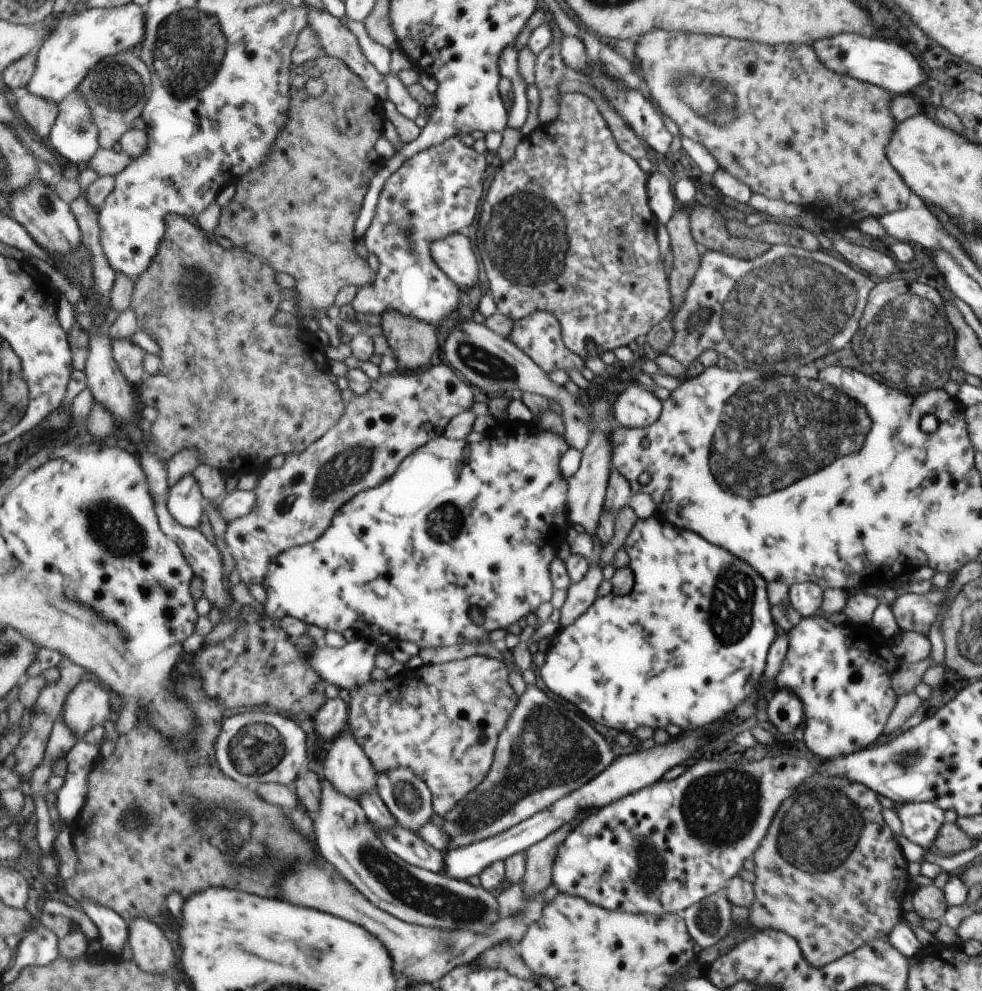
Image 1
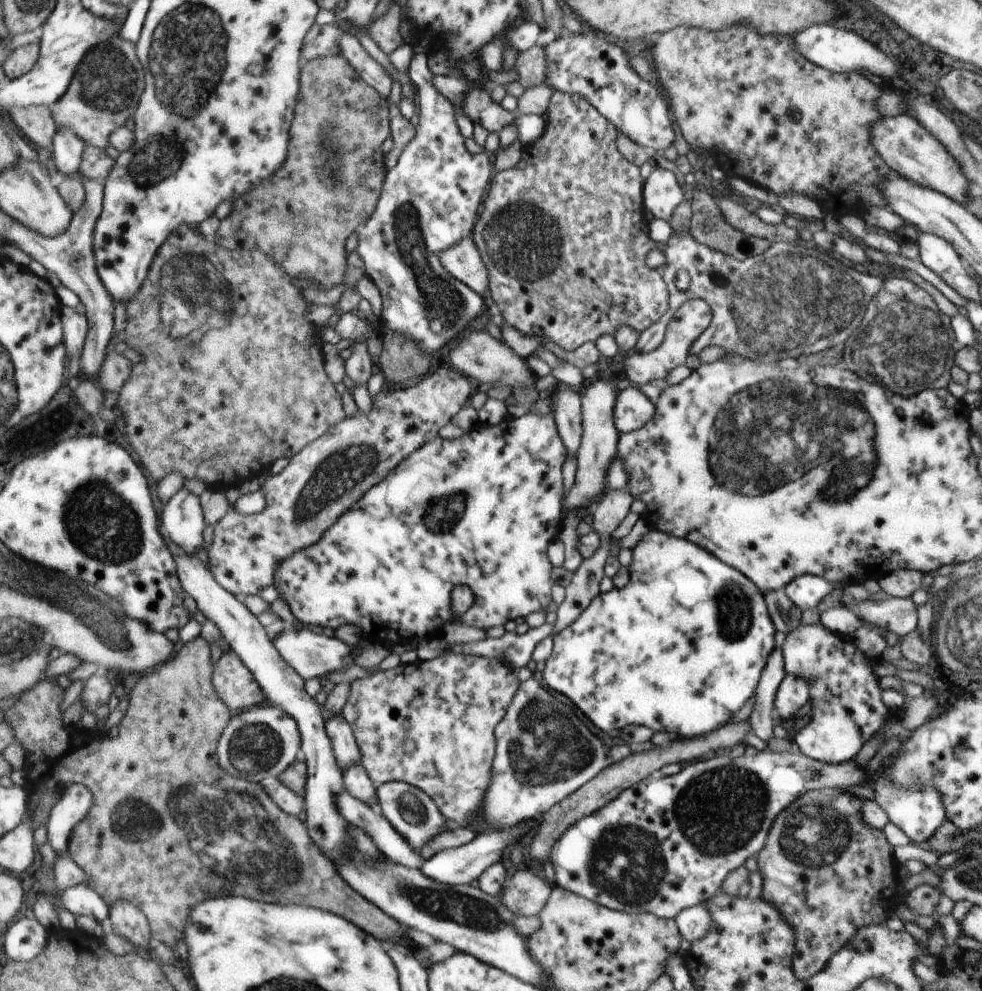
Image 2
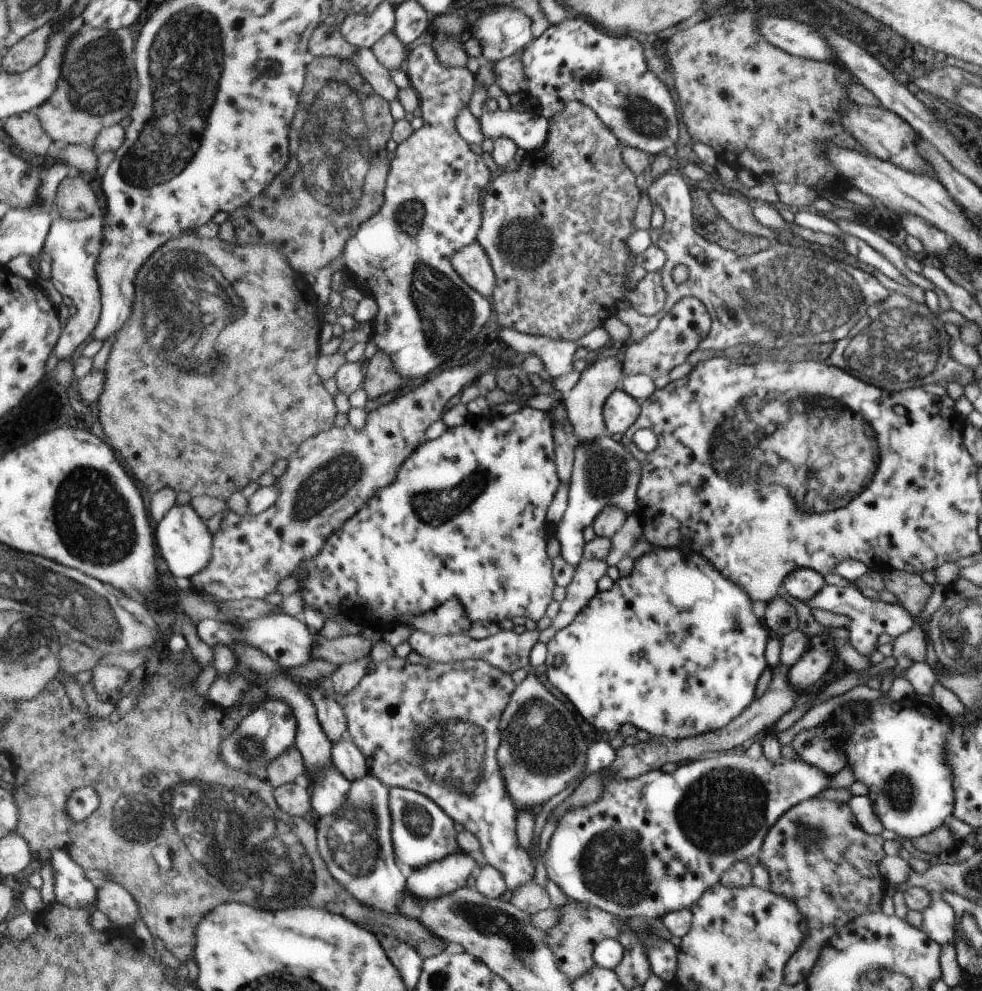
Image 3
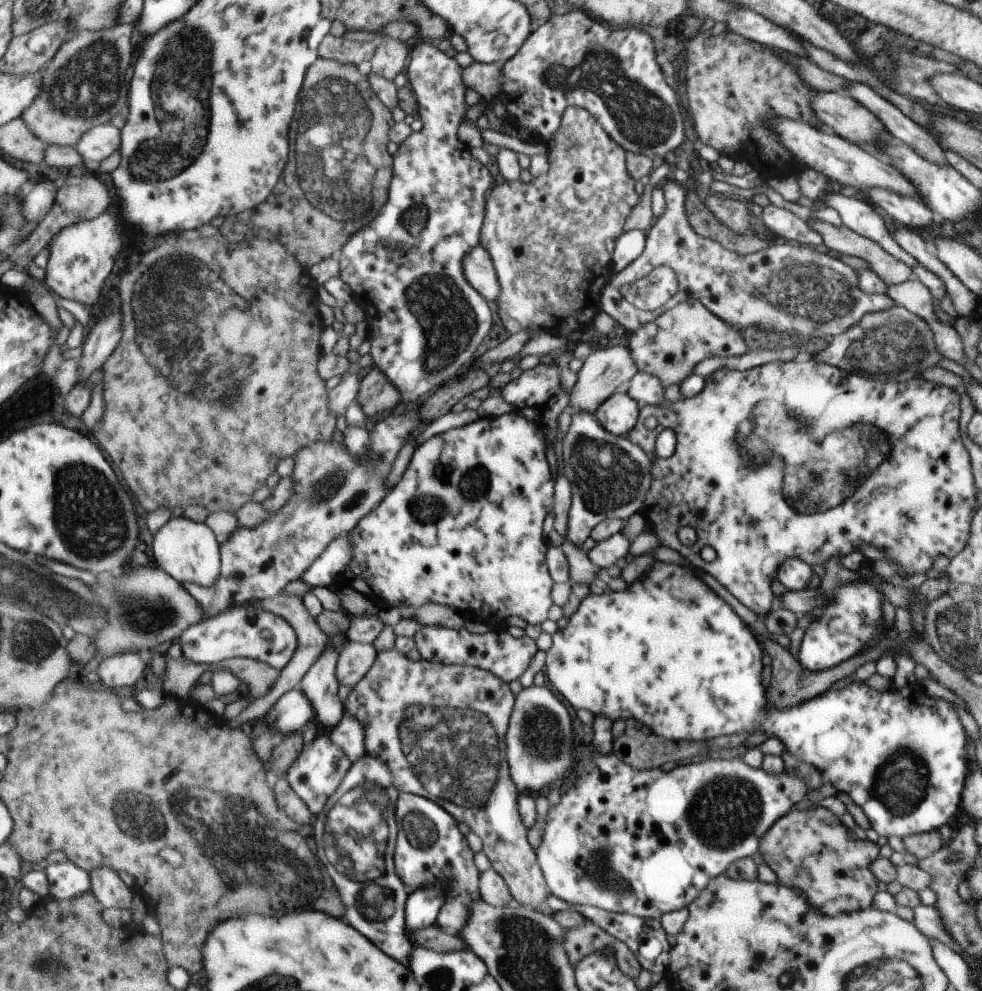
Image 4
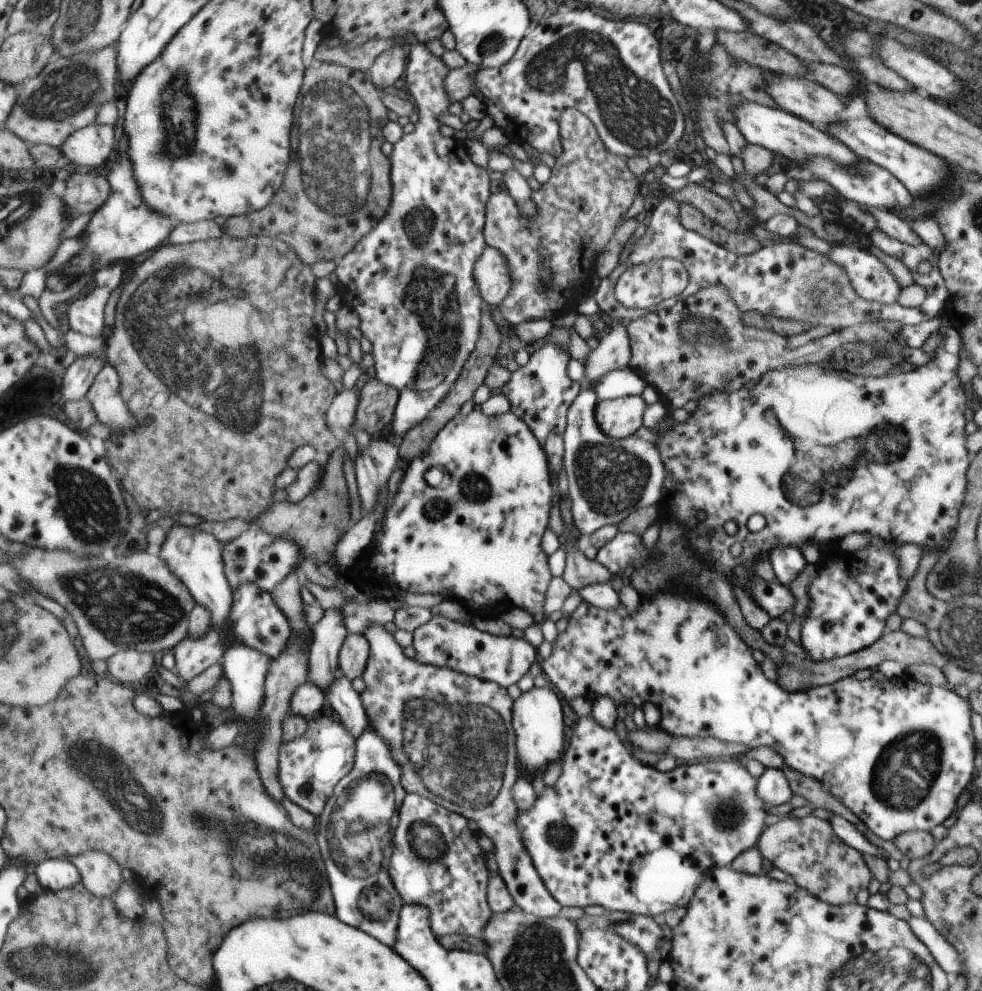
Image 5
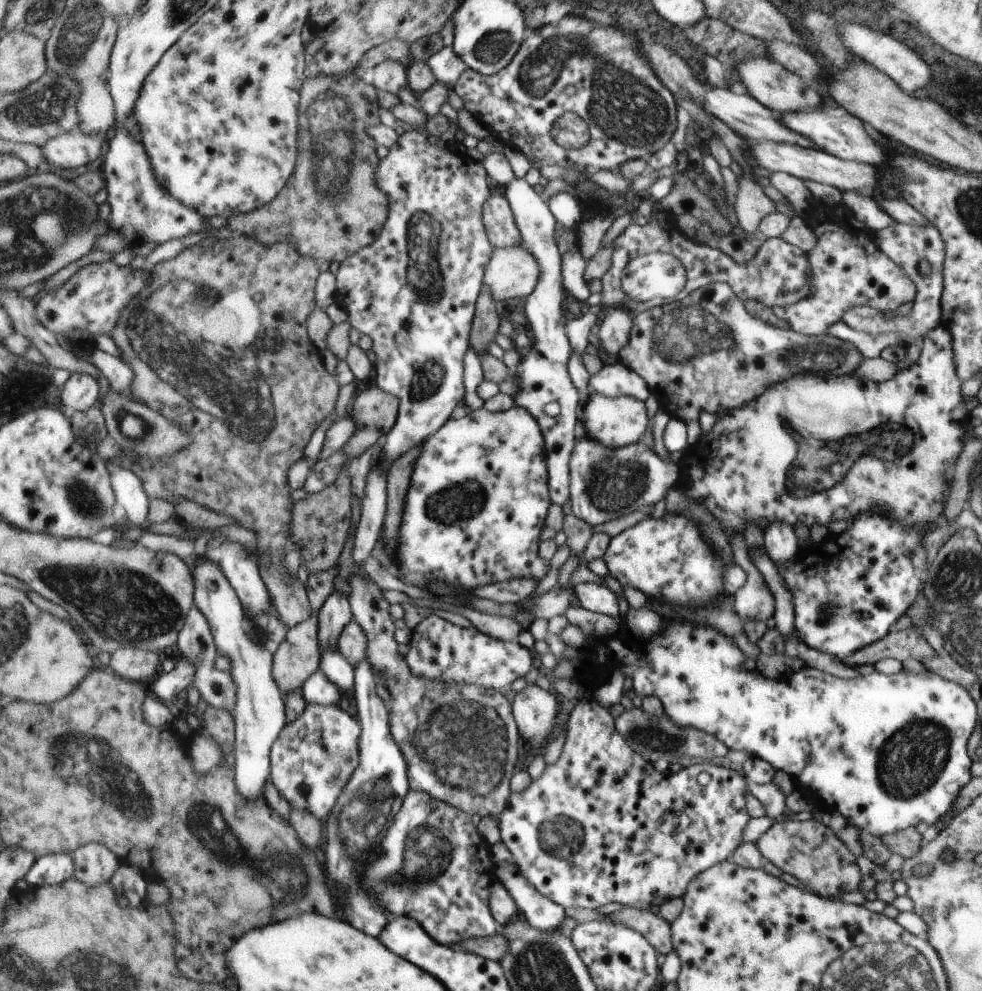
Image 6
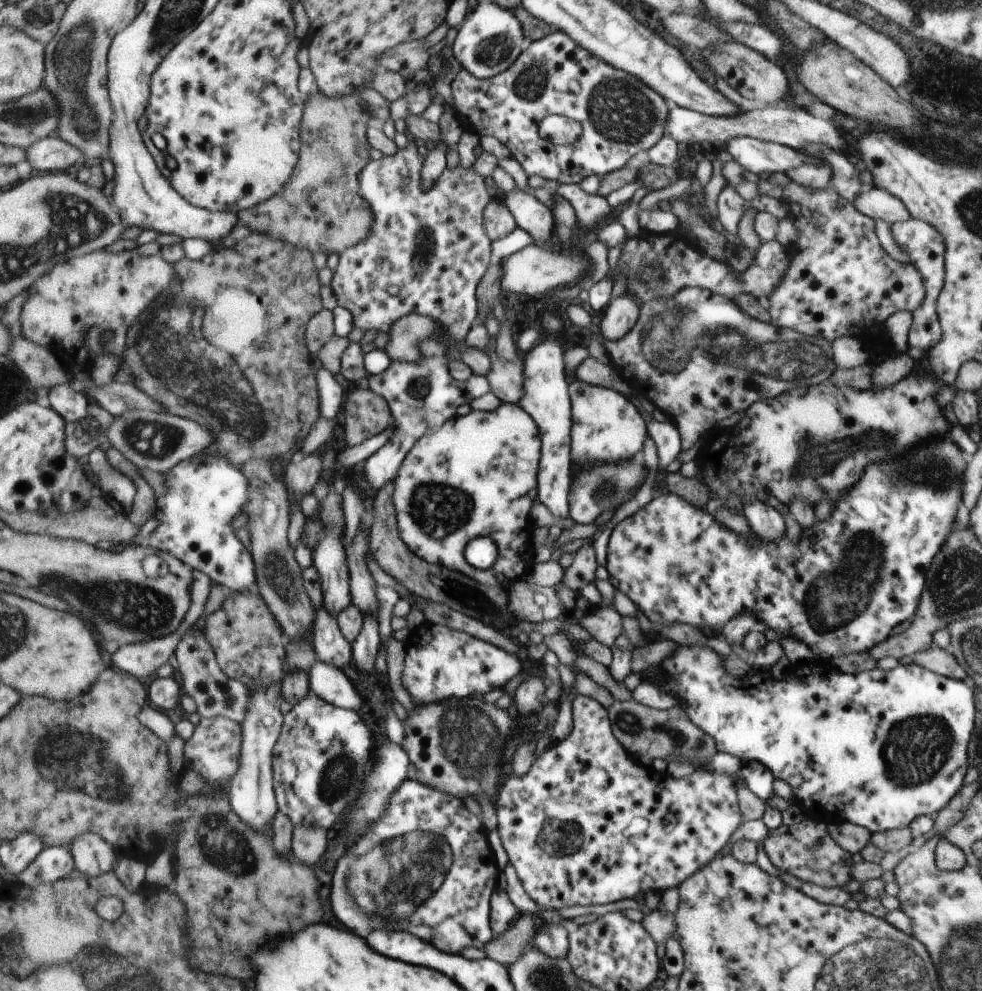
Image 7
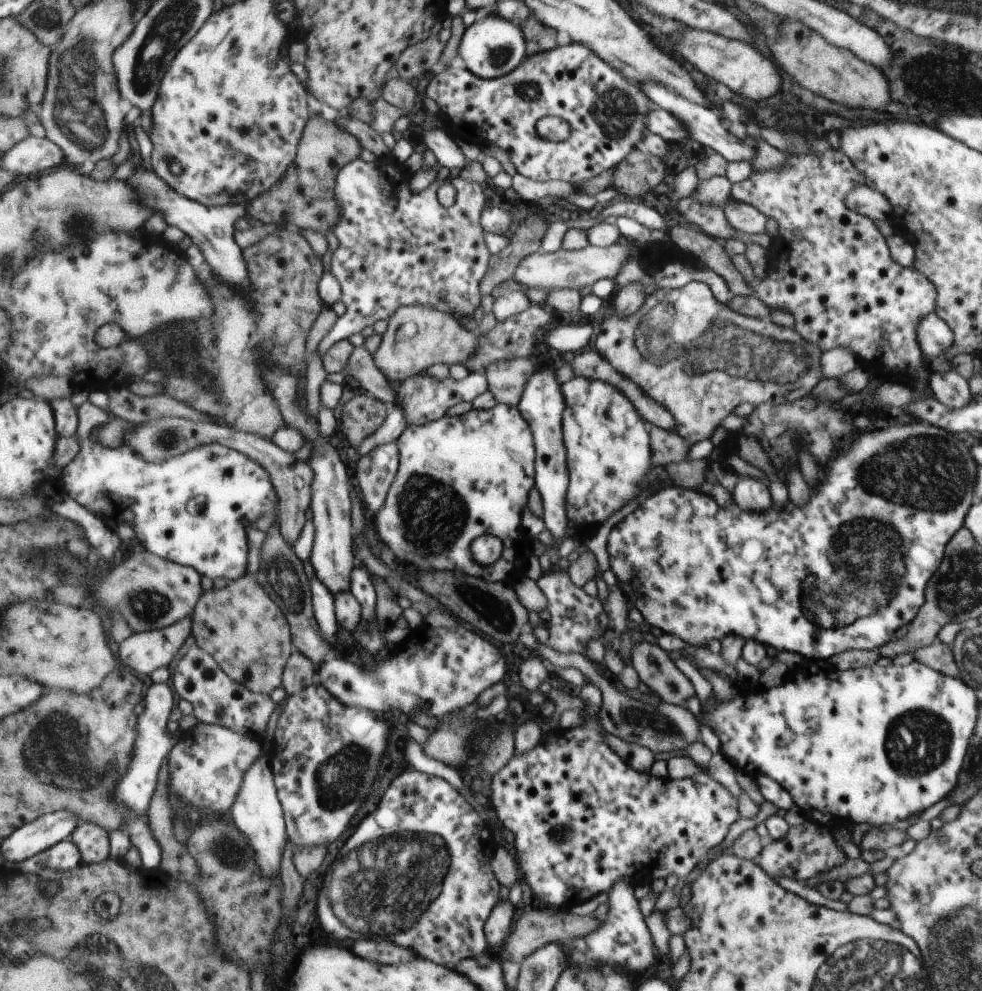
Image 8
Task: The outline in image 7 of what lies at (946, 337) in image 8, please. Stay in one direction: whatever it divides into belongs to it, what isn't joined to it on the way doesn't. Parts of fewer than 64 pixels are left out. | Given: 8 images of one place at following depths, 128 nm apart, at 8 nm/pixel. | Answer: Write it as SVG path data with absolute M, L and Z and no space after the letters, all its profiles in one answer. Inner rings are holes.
M909 219L905 222L894 223L891 226L893 241L908 255L908 264L914 265L924 278L926 288L926 300L919 308L914 309L911 313L913 323L908 331L908 342L912 348L920 348L928 352L934 348L942 338L942 329L936 312L937 298L945 283L945 244L942 235L934 226L928 226L922 220Z

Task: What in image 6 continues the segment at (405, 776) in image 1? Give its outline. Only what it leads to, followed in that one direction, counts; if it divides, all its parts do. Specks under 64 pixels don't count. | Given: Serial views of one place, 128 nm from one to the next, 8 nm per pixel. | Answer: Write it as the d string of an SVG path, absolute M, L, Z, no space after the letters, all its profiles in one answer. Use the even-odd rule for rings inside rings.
M410 789L403 801L400 811L395 815L382 840L380 858L368 868L371 889L380 892L379 904L392 917L406 915L417 920L436 942L446 946L452 947L452 922L458 940L463 942L467 938L491 937L499 931L499 924L490 907L491 886L496 880L494 876L496 864L492 859L490 845L472 824L471 815L424 791Z

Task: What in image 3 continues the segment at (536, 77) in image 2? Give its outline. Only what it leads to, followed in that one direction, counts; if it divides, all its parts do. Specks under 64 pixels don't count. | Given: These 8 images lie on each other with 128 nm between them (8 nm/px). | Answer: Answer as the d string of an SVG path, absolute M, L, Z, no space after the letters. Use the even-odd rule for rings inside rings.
M524 50L496 62L496 68L494 68L498 74L496 83L508 96L526 92L528 88L528 79L521 61L523 52Z

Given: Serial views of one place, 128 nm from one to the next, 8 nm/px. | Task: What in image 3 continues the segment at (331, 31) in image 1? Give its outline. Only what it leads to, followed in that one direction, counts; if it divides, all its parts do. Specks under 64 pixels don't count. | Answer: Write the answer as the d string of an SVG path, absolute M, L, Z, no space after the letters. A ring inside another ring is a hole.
M359 48L356 58L358 58L356 66L360 66L361 74L367 79L367 82L371 84L380 95L383 95L388 102L392 102L396 99L399 88L392 81L390 70L378 62L373 50L371 48Z

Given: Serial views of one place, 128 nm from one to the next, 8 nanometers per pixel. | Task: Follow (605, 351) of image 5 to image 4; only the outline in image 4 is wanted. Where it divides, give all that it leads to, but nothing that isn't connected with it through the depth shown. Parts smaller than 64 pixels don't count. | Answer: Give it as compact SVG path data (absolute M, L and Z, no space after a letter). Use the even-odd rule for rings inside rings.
M603 343L594 348L583 360L581 369L577 371L577 384L568 395L568 410L584 411L594 416L598 407L610 396L628 385L629 380L638 372L628 348Z

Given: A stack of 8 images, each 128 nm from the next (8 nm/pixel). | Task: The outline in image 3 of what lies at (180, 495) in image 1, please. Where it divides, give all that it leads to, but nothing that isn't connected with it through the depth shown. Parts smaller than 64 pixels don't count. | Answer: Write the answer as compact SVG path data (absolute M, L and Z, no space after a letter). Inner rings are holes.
M192 502L185 505L177 504L168 516L159 522L157 544L160 545L162 558L168 564L170 577L183 583L207 569L214 558L214 533L208 528L207 521L200 516Z

